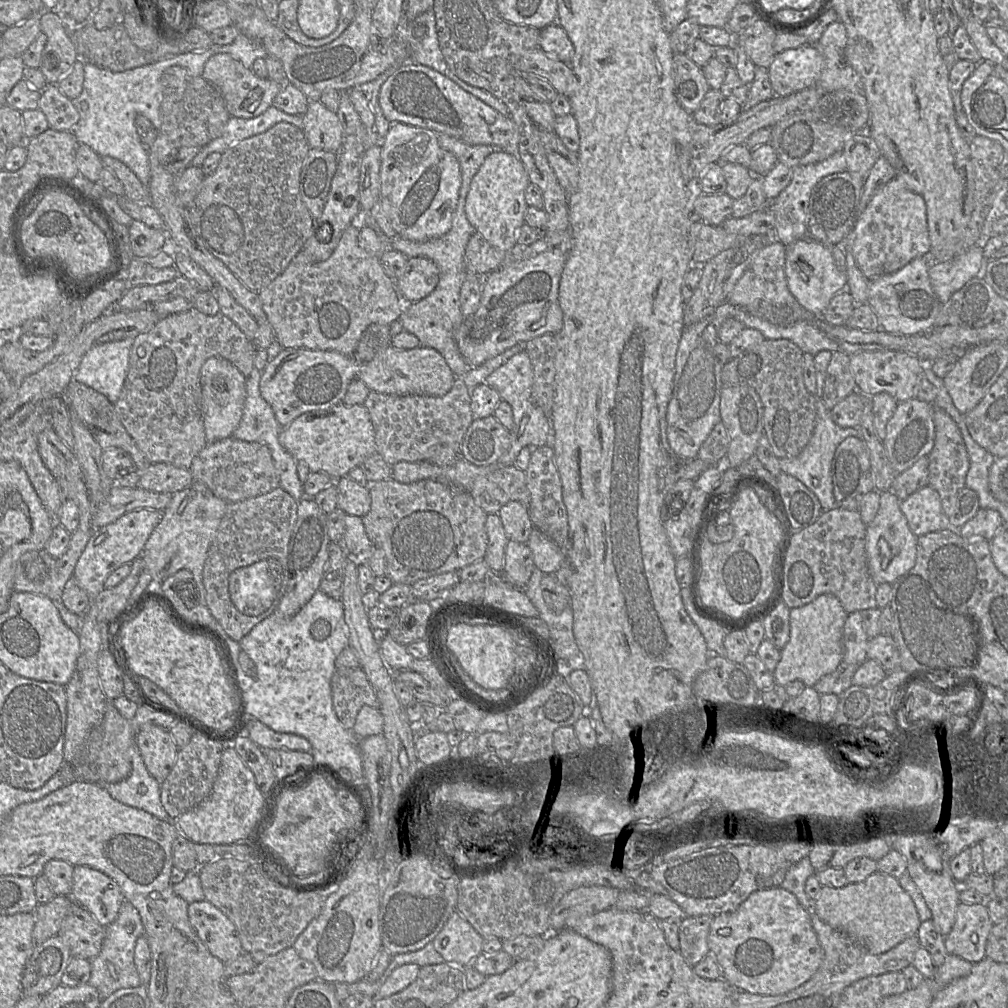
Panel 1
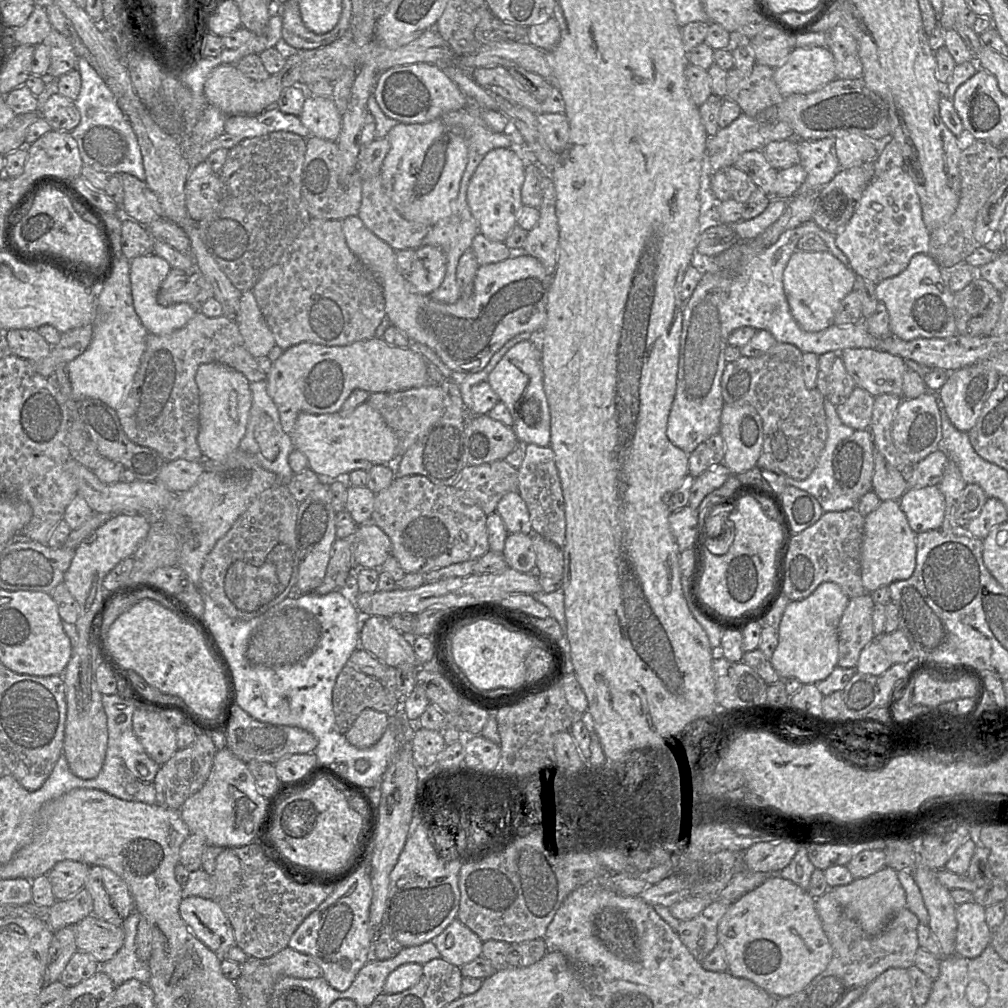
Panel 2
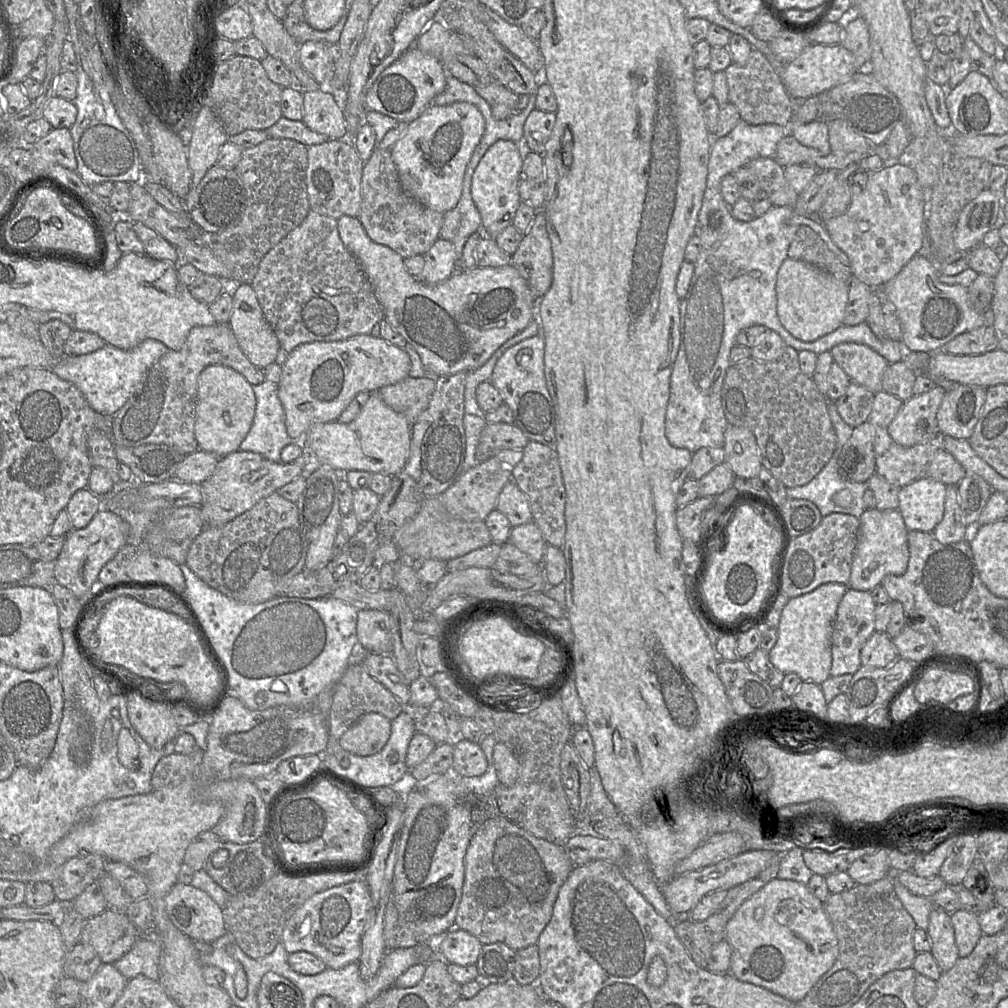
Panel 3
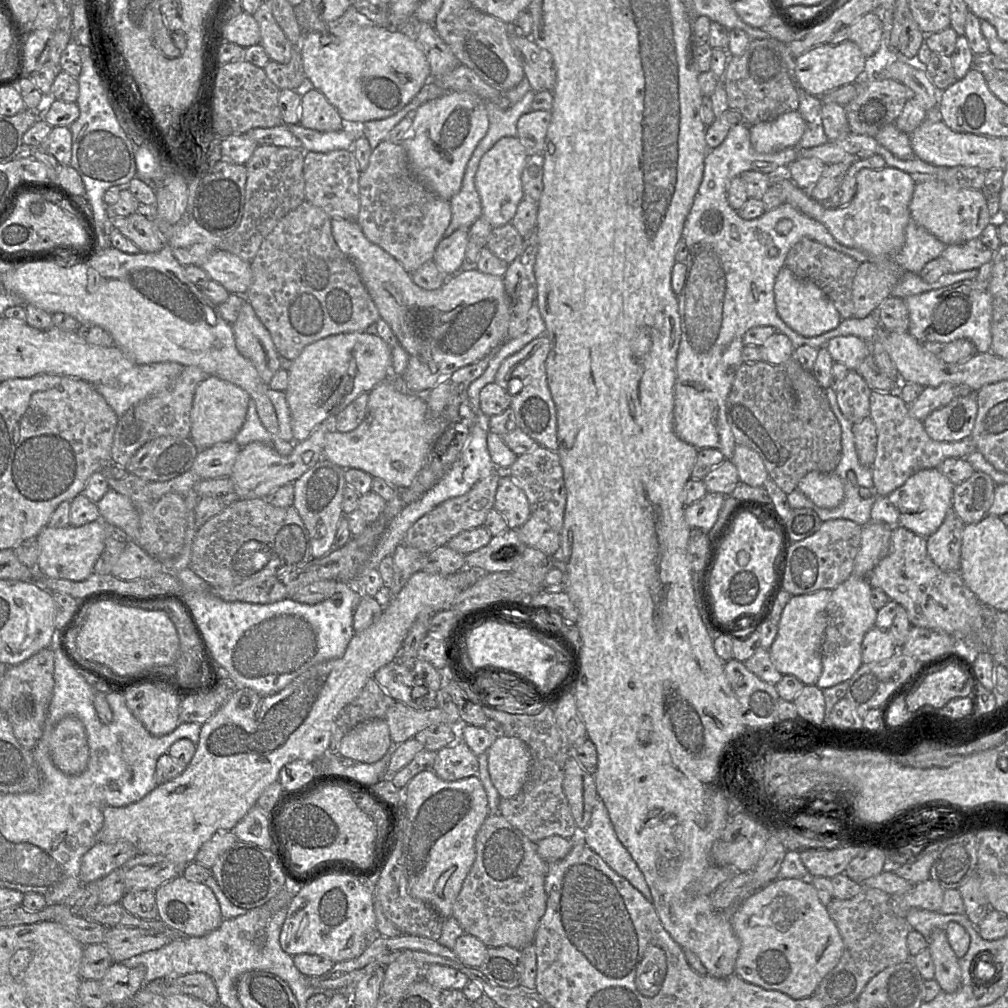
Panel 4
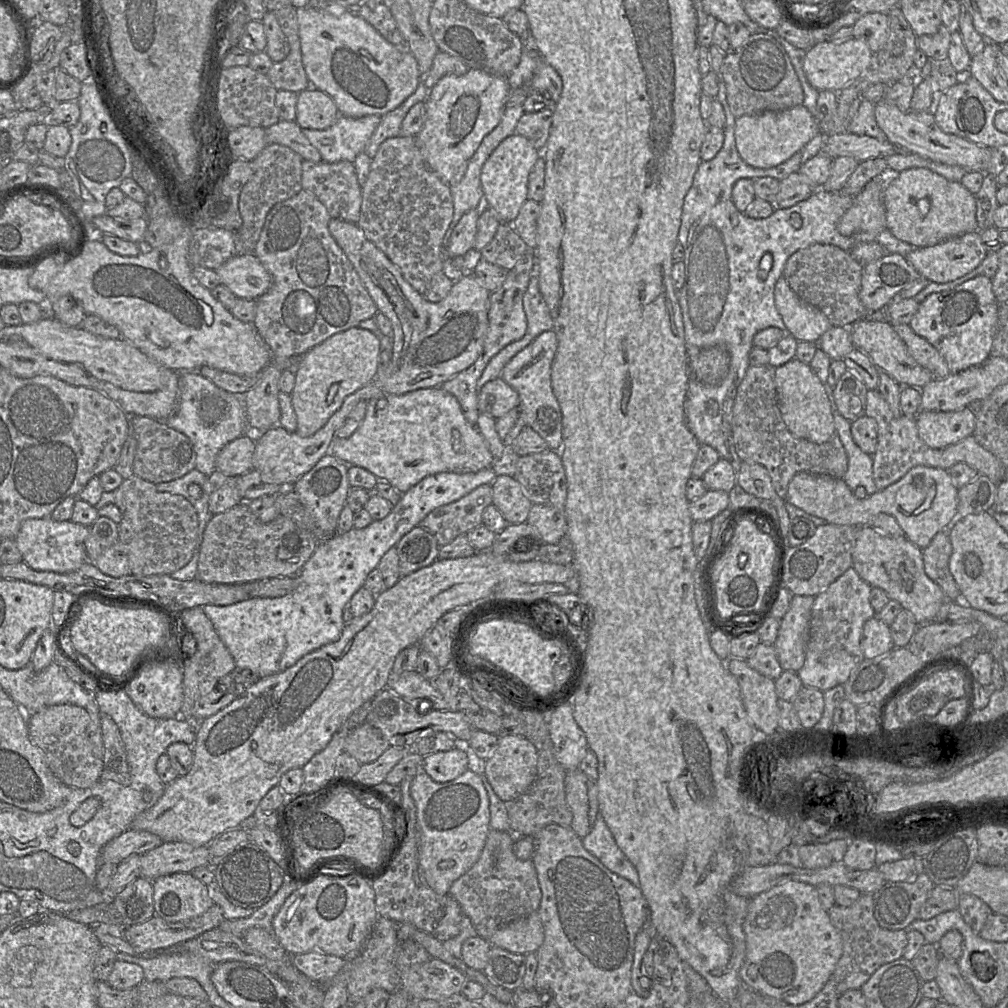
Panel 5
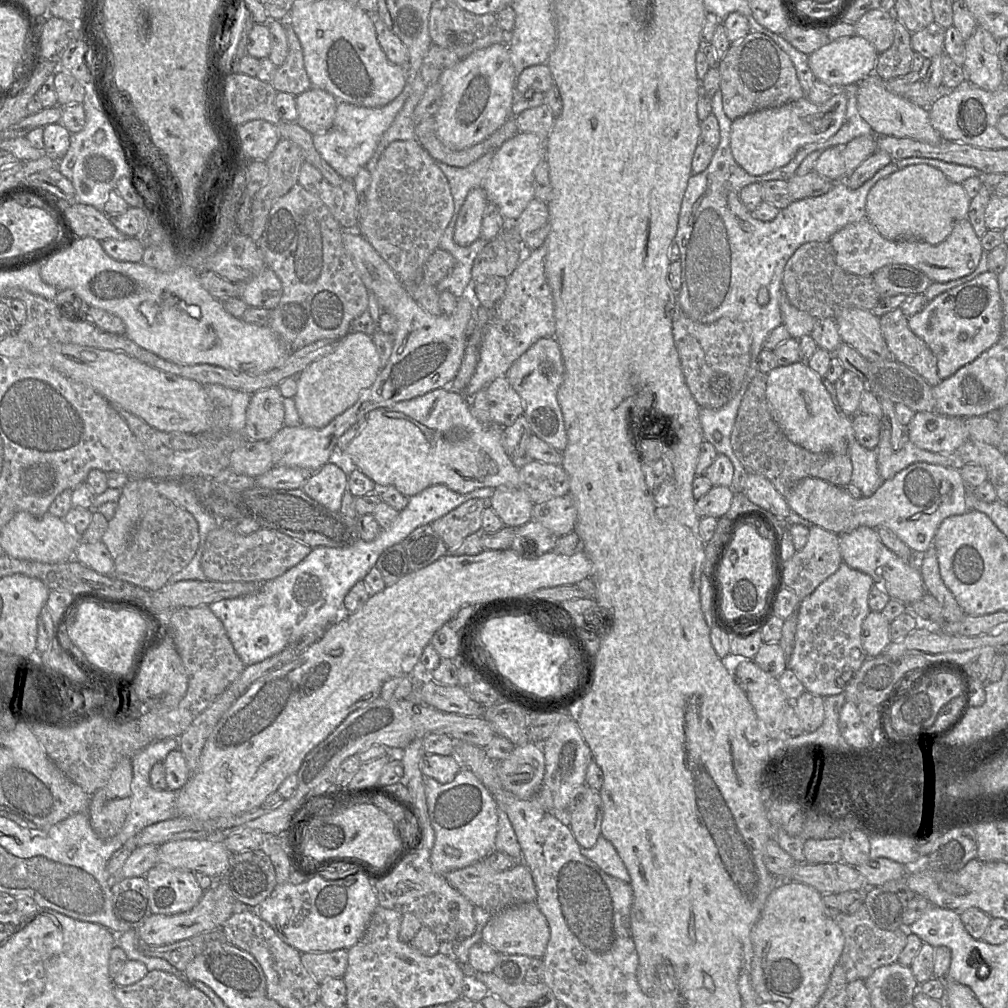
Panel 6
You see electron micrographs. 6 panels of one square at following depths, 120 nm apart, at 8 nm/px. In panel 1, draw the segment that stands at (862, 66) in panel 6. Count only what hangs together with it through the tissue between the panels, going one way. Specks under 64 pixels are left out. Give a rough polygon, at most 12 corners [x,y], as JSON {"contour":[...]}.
{"contour":[[817,43],[776,53],[774,96],[814,86],[824,57]]}

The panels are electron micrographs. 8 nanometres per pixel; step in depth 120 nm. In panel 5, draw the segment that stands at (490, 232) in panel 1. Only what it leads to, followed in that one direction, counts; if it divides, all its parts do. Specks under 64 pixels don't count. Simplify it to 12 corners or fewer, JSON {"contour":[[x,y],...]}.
{"contour":[[514,133],[480,174],[483,207],[512,223],[539,150]]}

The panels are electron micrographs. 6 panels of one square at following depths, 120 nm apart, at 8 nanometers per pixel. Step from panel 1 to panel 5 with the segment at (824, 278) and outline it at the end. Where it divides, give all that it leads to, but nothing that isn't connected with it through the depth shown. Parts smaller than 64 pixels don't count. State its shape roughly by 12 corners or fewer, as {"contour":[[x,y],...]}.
{"contour":[[784,276],[774,301],[797,341],[818,343],[832,326]]}

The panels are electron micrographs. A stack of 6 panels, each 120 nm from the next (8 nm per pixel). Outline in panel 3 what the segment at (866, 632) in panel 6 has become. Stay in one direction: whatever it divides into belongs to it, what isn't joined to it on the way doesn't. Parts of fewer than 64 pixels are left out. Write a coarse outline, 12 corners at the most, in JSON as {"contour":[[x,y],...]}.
{"contour":[[874,631],[860,651],[862,666],[898,659],[893,639]]}

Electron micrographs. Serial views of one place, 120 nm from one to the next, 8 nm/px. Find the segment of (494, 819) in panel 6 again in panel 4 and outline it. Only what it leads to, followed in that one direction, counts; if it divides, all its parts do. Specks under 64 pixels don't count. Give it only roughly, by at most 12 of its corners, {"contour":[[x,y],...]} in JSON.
{"contour":[[476,776],[407,784],[409,892],[443,919],[488,816]]}

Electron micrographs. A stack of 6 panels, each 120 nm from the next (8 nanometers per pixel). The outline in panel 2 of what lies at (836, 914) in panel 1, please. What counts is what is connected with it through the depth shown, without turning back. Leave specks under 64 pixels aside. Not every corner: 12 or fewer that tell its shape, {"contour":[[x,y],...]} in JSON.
{"contour":[[888,866],[829,890],[870,935],[906,907]]}

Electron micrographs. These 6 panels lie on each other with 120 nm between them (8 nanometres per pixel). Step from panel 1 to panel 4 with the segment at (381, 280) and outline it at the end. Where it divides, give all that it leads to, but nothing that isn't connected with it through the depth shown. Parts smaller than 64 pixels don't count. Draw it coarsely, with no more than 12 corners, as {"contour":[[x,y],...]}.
{"contour":[[305,200],[250,263],[279,356],[380,318]]}

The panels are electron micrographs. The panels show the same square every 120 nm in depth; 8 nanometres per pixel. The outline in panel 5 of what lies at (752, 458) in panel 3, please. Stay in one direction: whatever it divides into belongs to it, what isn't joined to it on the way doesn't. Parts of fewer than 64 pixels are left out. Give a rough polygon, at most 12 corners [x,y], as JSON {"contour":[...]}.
{"contour":[[742,461],[737,484],[761,499],[778,497],[768,471]]}

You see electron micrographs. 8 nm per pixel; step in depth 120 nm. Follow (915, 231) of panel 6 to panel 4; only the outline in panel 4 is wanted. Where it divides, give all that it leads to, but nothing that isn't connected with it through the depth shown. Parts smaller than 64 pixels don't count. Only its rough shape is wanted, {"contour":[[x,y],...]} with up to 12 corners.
{"contour":[[915,184],[911,220],[945,245],[979,238],[981,190]]}

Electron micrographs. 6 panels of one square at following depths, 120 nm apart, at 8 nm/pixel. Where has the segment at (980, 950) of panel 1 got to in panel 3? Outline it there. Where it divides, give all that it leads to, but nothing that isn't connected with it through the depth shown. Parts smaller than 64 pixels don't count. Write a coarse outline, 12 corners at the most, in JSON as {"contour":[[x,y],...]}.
{"contour":[[950,913],[958,955],[966,957],[983,934],[978,915]]}

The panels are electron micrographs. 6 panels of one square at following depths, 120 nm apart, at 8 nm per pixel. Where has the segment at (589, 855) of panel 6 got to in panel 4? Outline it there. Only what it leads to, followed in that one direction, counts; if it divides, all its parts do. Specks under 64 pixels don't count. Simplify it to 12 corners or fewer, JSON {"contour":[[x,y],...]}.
{"contour":[[598,797],[583,842],[650,902],[645,877]]}

